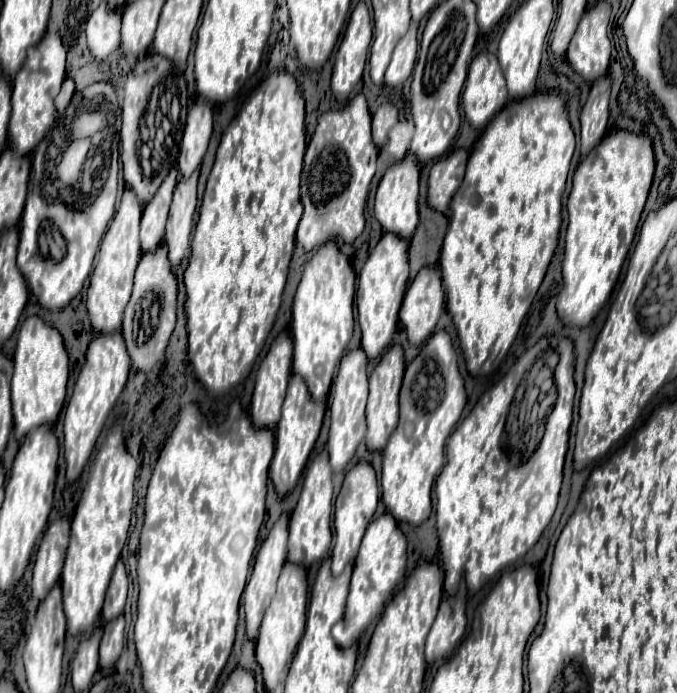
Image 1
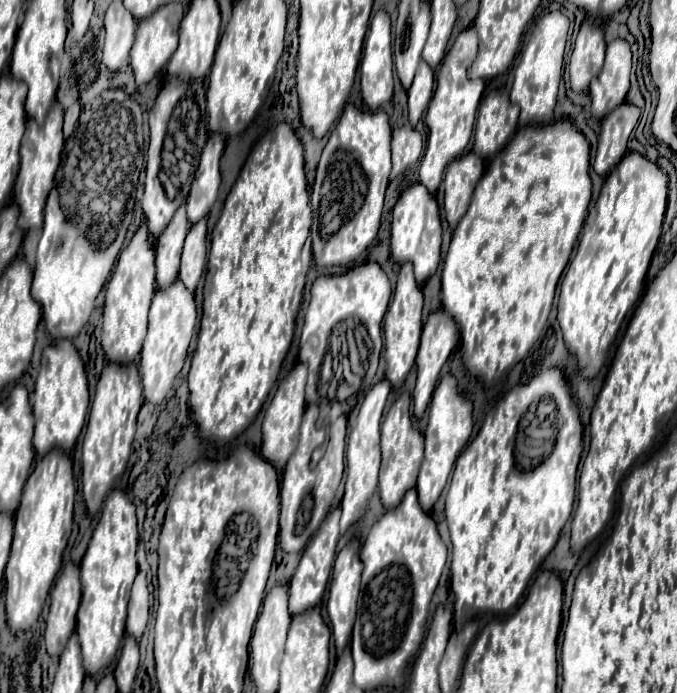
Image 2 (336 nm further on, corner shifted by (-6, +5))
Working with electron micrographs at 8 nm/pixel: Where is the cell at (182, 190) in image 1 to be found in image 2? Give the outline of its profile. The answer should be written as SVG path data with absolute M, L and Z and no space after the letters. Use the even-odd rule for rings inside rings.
M199 220L199 224L191 226L187 240L185 240L179 280L185 284L185 288L189 292L195 292L199 278L205 270L205 262L207 262L207 240L205 240L205 236L207 236L207 220Z

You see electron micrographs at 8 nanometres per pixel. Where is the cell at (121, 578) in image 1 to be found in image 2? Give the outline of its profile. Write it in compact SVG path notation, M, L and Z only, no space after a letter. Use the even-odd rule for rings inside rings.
M139 572L131 590L131 600L129 600L127 634L133 636L135 640L141 640L147 620L149 620L149 590L145 582L145 574Z

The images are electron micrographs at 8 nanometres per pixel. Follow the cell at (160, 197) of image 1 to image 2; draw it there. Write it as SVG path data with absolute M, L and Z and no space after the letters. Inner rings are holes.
M185 204L175 212L171 224L165 228L155 244L155 266L157 266L157 288L169 288L179 274L181 250L185 236L189 232L189 220L185 214Z

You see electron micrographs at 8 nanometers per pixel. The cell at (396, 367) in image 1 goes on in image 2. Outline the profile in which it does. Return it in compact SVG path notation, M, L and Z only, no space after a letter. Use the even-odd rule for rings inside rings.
M401 394L397 402L391 406L383 428L381 428L381 472L379 472L379 494L385 508L397 508L407 490L415 488L417 474L423 460L423 434L413 428L411 414L409 414L409 396Z

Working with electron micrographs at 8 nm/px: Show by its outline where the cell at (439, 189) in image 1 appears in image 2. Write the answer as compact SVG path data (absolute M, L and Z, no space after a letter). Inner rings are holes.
M469 152L447 166L445 180L443 180L445 186L443 208L451 228L455 228L463 218L463 214L467 212L473 190L481 180L483 172L485 172L485 160L475 152Z

